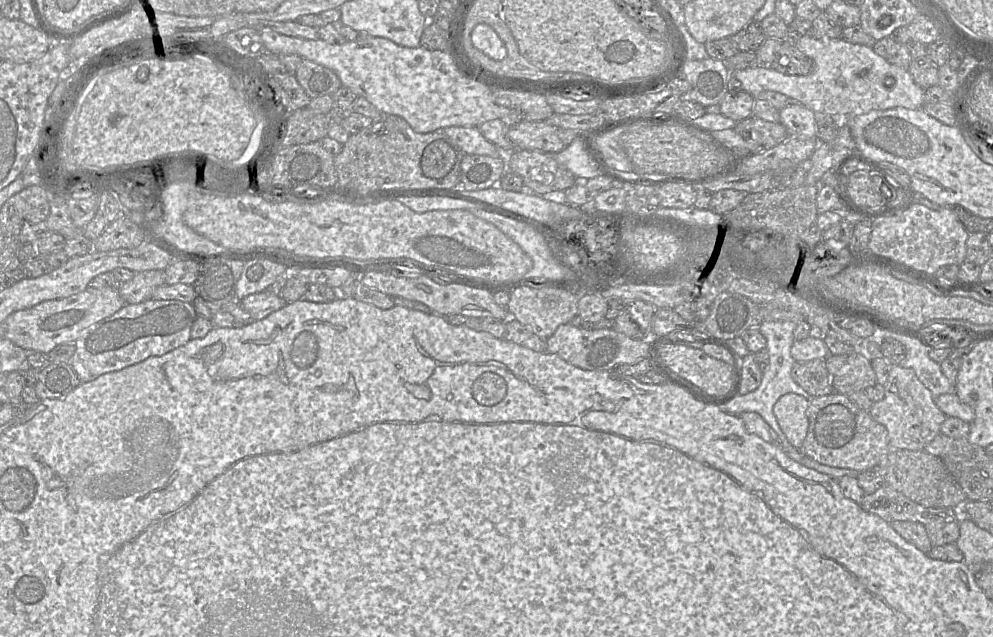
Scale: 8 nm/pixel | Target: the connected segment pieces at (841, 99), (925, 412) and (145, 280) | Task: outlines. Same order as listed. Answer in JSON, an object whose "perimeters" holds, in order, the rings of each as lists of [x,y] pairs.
{"perimeters":[[[[805,35],[797,42],[797,47],[814,61],[814,70],[803,75],[787,75],[769,66],[753,66],[739,70],[731,70],[732,76],[742,83],[743,90],[751,95],[763,91],[775,91],[786,95],[791,102],[798,102],[816,114],[828,114],[838,120],[866,114],[873,110],[887,110],[895,107],[920,109],[924,106],[925,90],[918,86],[908,69],[889,63],[875,53],[871,47],[850,43],[843,38],[815,38]]],[[[893,365],[883,387],[884,398],[873,402],[869,413],[876,422],[887,429],[890,448],[923,450],[940,433],[940,427],[947,416],[938,408],[931,391],[911,368]]],[[[164,270],[134,272],[131,280],[117,286],[125,304],[136,304],[150,299],[154,290],[165,284]]]]}

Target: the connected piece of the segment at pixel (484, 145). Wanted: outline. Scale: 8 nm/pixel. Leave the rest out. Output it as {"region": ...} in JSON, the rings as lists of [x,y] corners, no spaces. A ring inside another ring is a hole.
{"region":[[[449,126],[440,128],[464,154],[505,156],[499,147],[488,141],[478,127]]]}

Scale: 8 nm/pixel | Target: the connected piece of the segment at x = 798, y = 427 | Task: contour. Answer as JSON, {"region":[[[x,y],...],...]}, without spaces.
{"region":[[[787,393],[774,404],[773,413],[789,443],[800,449],[808,431],[807,409],[809,400],[805,397]]]}

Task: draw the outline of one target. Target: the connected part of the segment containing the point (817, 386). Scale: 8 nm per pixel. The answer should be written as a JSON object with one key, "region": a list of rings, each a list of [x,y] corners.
{"region":[[[824,359],[795,361],[791,377],[812,397],[828,395],[834,391]]]}

